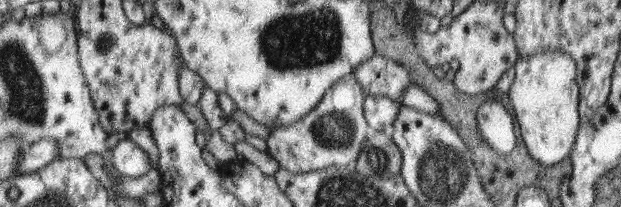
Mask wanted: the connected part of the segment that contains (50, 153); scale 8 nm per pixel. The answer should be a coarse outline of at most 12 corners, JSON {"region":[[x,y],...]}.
{"region":[[41,139],[22,153],[16,176],[40,171],[58,158],[58,141]]}

